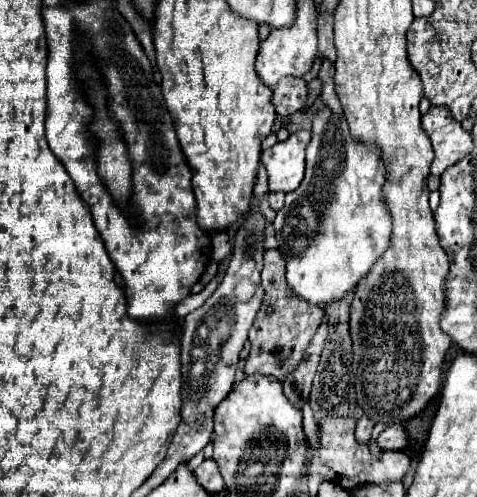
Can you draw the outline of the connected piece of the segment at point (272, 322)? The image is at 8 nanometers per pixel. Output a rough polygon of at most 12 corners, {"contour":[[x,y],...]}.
{"contour":[[264,253],[264,303],[250,327],[244,375],[280,383],[302,361],[324,311]]}

